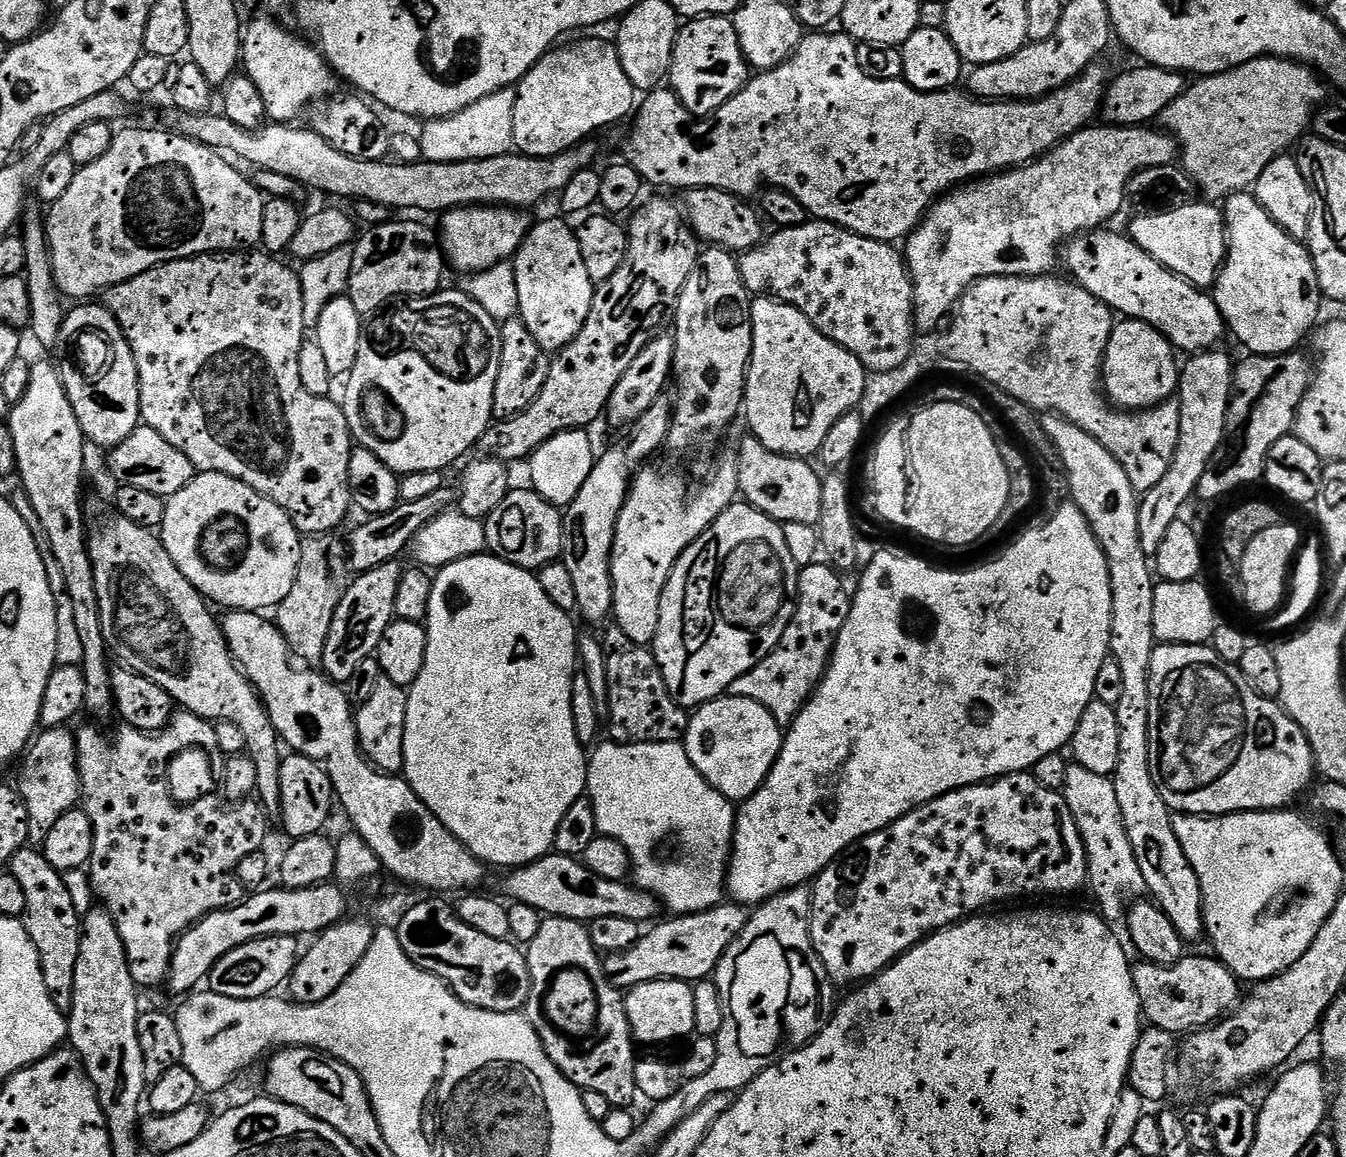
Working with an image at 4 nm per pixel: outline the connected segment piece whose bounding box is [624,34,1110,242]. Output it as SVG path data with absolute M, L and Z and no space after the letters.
M808 34L793 50L792 56L786 62L782 62L777 68L771 68L768 72L760 72L753 75L748 85L726 106L722 106L714 114L703 118L697 118L682 106L675 92L661 86L645 95L639 101L638 111L631 121L632 133L628 136L628 145L624 152L627 163L638 170L638 174L649 185L657 184L660 188L713 188L714 190L726 190L730 194L741 198L752 198L765 186L768 188L780 188L783 192L789 192L807 210L809 217L817 220L828 220L840 228L848 228L851 232L858 233L871 240L885 242L903 241L911 232L919 226L928 209L945 195L949 190L955 190L977 178L983 178L998 172L1007 172L1009 168L1023 168L1025 164L1032 163L1040 156L1045 156L1052 151L1061 140L1080 132L1093 123L1095 116L1099 117L1104 103L1104 93L1110 83L1110 75L1103 68L1103 63L1091 64L1086 71L1065 88L1058 89L1048 96L1042 96L1039 100L1006 100L997 102L994 100L981 100L964 90L945 90L943 92L919 92L910 85L898 80L875 80L870 78L858 66L858 54L856 53L857 41L847 34L840 36L824 36L828 34Z

